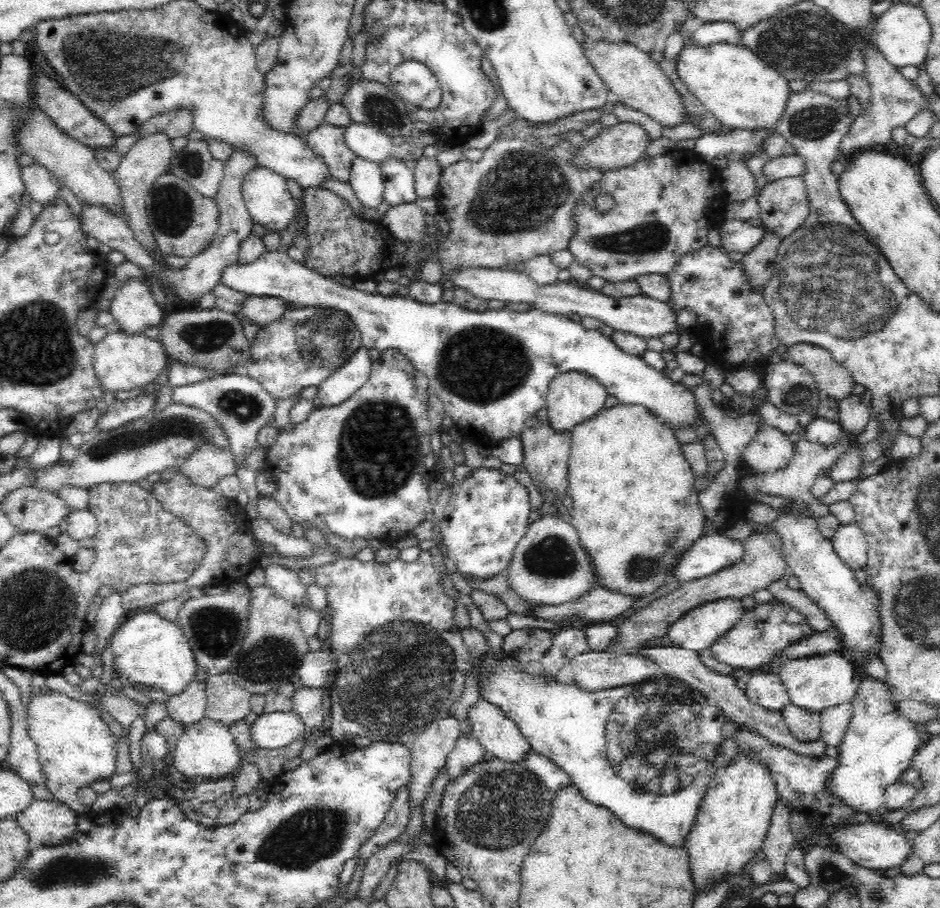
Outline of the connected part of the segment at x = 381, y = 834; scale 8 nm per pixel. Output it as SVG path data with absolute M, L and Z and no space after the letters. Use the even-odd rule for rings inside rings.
M408 782L398 790L384 822L378 826L374 836L359 849L356 857L360 859L372 857L376 852L379 852L381 847L386 847L390 840L398 838L405 832L406 825L410 820L408 789L406 788L408 788Z

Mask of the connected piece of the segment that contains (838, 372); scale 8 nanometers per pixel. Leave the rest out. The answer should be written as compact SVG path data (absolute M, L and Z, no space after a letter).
M798 343L787 347L787 353L789 360L809 370L813 380L816 380L818 391L824 390L828 399L840 401L852 395L852 388L855 385L853 377L848 369L834 360L830 351L815 344Z

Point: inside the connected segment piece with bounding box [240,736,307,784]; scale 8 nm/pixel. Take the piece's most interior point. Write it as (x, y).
(269, 762)

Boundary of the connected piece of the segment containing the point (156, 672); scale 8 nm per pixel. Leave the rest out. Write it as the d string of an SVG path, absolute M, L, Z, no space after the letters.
M154 611L139 612L124 621L110 638L114 665L118 675L126 678L126 681L151 686L165 692L168 696L174 696L182 692L189 682L195 680L196 662L191 645L187 642L182 629L174 622L166 620Z

